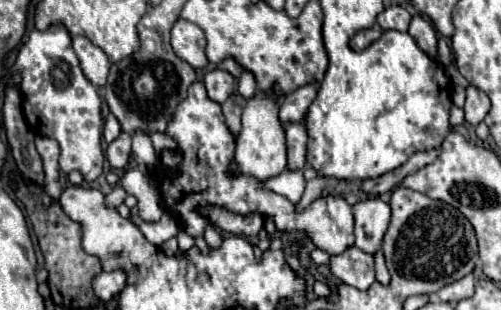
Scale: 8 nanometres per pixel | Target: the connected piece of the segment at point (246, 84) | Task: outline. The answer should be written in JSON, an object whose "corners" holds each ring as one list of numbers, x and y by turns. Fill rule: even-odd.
{"corners":[[244,71,242,77,238,79,238,93,244,97,244,99,252,99,256,97,256,81,254,81,254,75]]}

